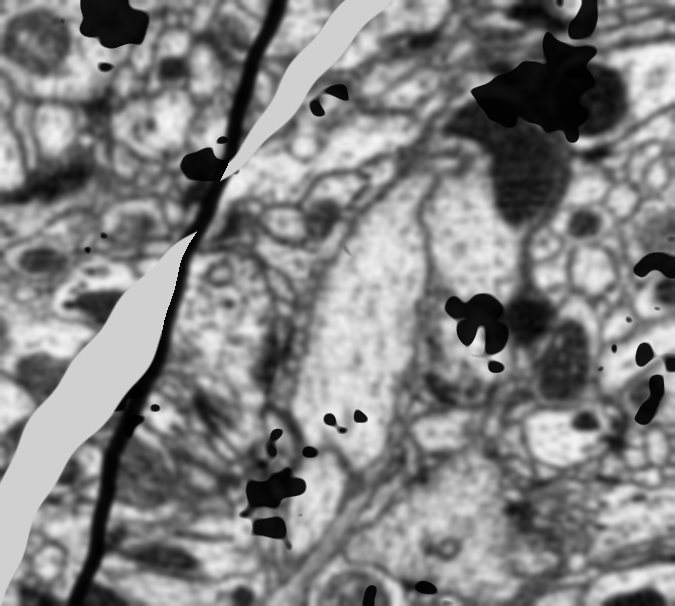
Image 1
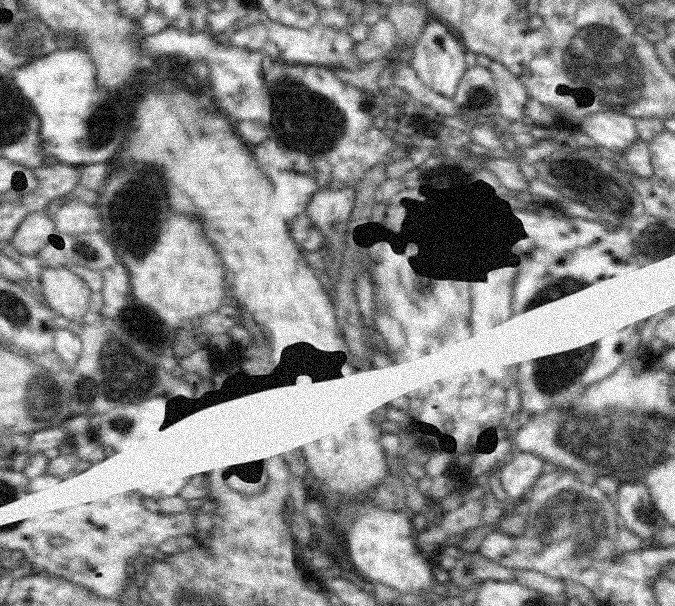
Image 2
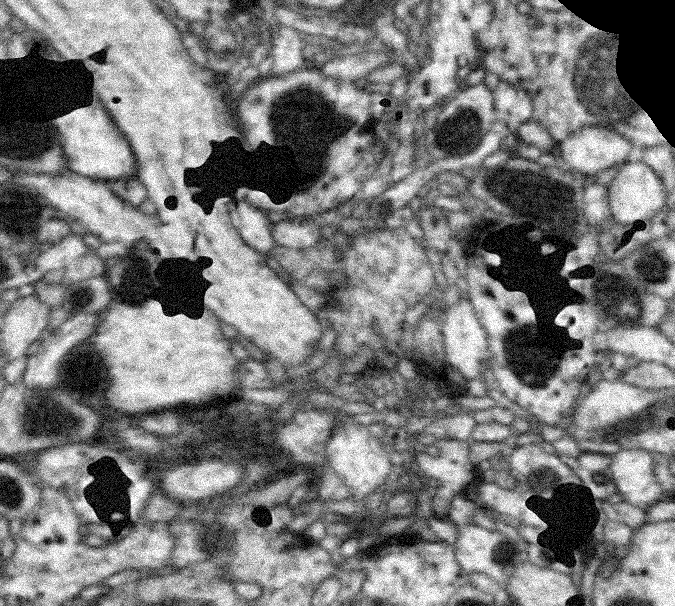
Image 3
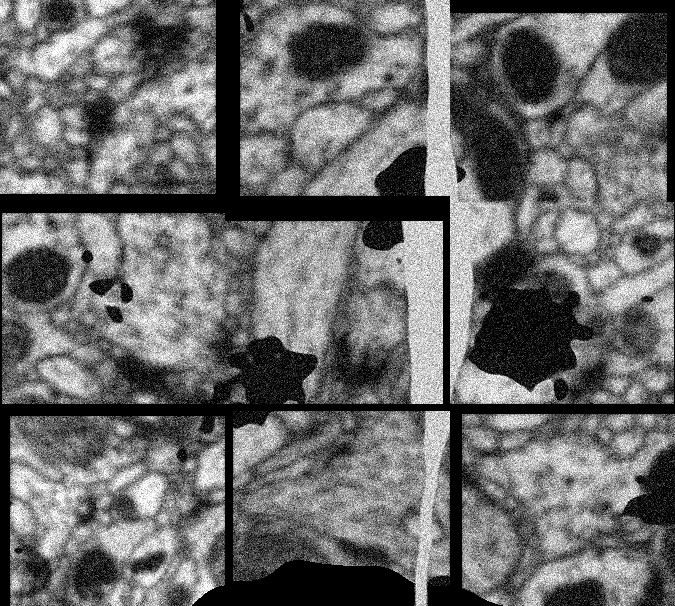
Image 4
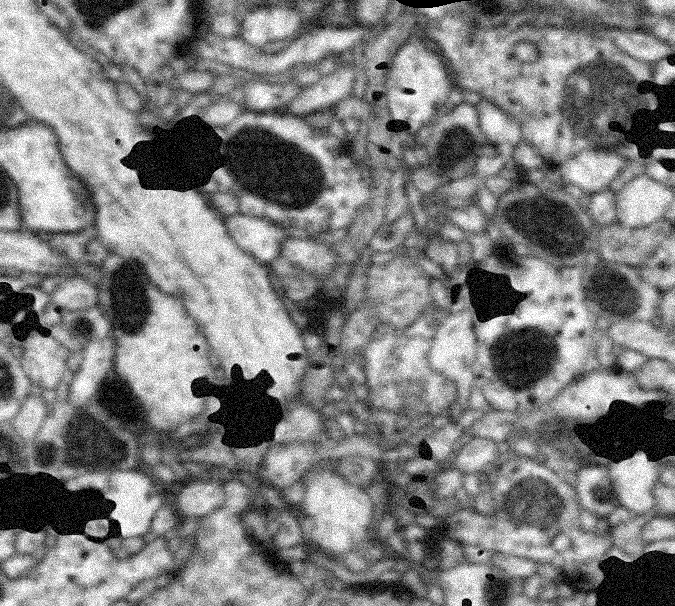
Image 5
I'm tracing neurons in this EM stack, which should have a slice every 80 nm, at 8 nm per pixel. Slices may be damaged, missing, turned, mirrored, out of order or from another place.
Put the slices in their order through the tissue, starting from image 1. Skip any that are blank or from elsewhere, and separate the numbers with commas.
1, 4, 2, 5, 3

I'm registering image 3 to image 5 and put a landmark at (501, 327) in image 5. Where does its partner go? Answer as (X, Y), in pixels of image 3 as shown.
(508, 318)

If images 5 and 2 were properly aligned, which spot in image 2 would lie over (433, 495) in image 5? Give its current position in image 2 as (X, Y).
(469, 516)

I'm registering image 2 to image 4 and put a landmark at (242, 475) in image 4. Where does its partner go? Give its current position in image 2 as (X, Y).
(388, 597)

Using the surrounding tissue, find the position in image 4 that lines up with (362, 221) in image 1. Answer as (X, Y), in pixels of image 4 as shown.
(315, 189)

